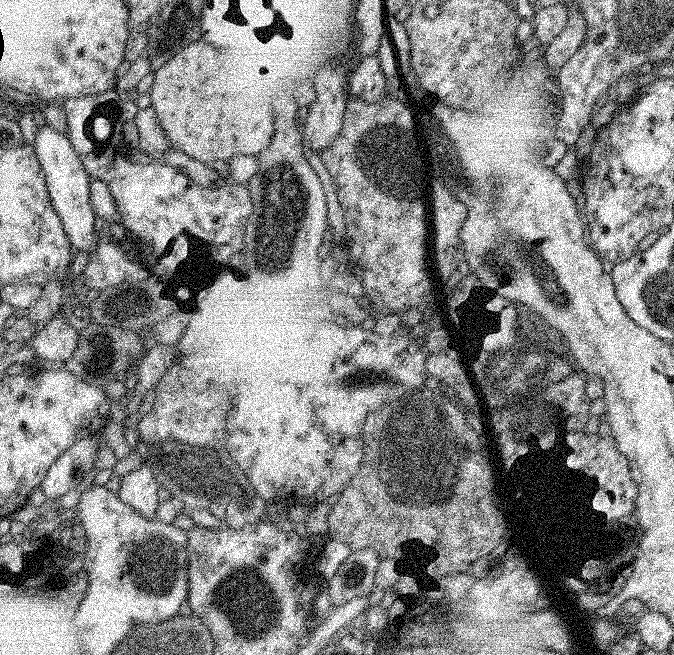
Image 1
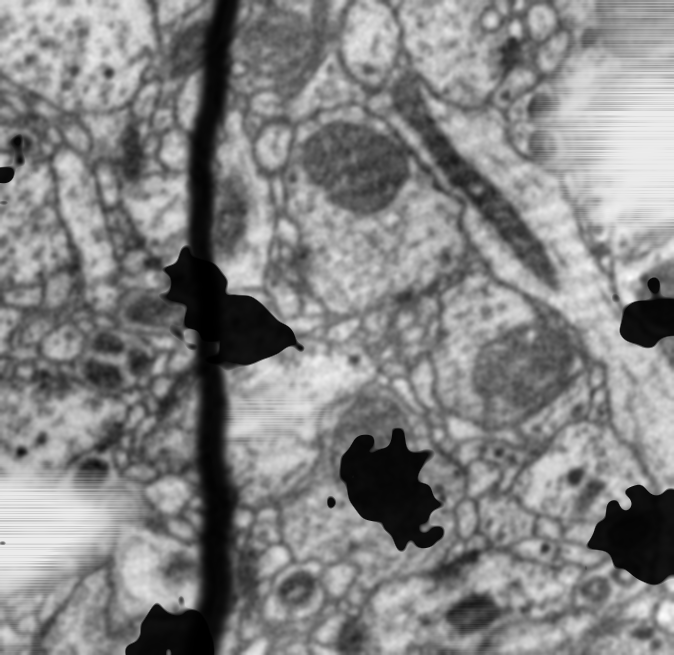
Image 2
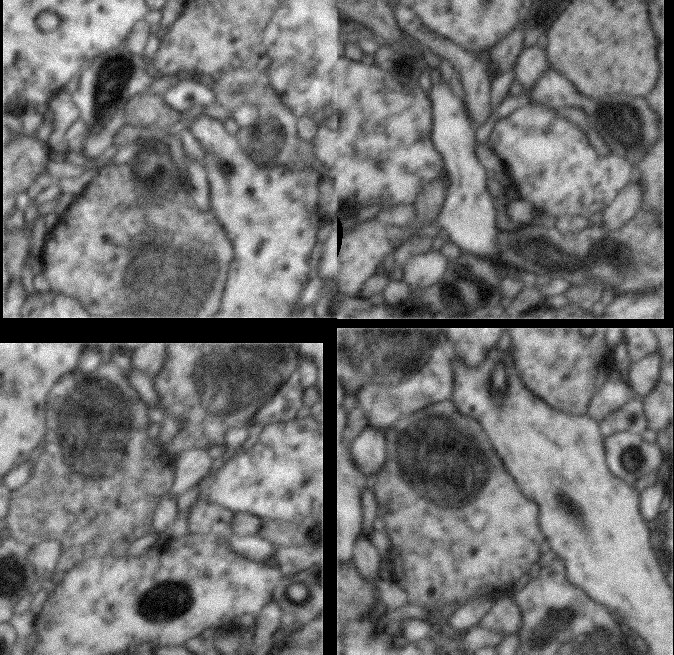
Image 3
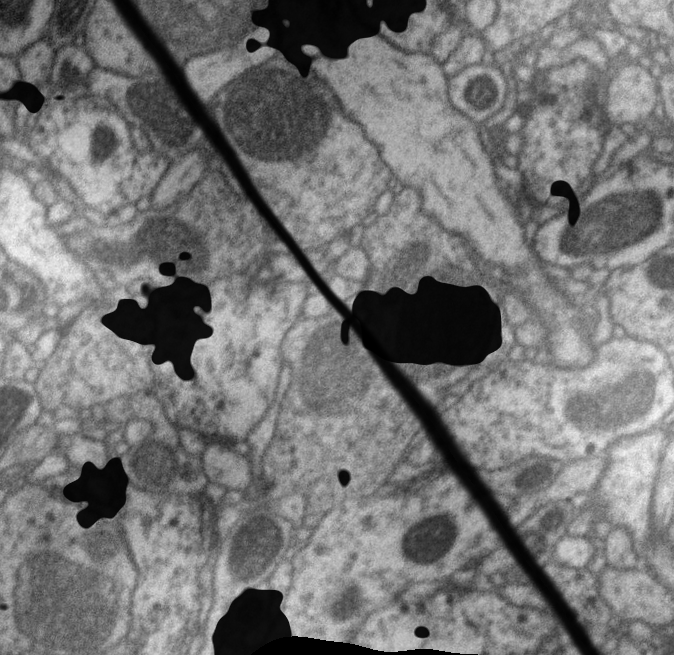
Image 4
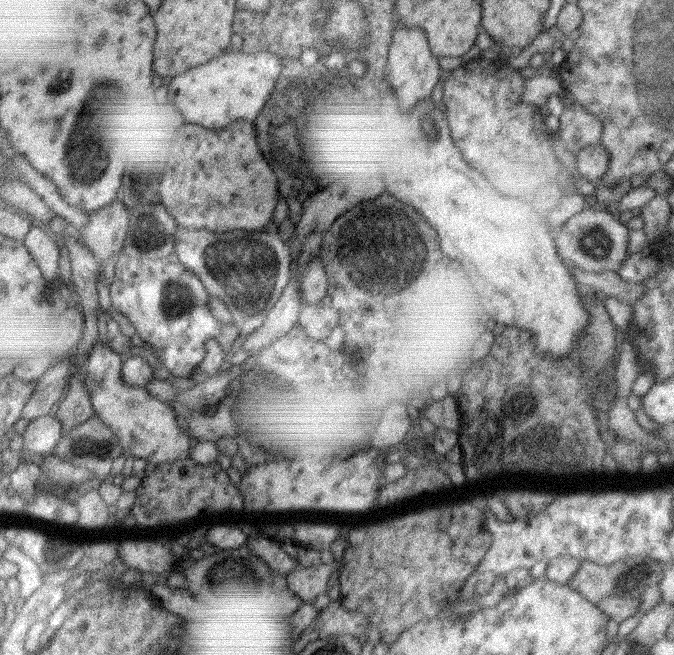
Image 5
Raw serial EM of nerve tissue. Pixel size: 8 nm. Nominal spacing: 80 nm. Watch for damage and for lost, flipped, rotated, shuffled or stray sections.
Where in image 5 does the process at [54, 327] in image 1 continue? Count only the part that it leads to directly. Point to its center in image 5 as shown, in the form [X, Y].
[41, 436]

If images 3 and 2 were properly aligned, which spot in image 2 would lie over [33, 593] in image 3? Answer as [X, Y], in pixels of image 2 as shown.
[325, 615]

